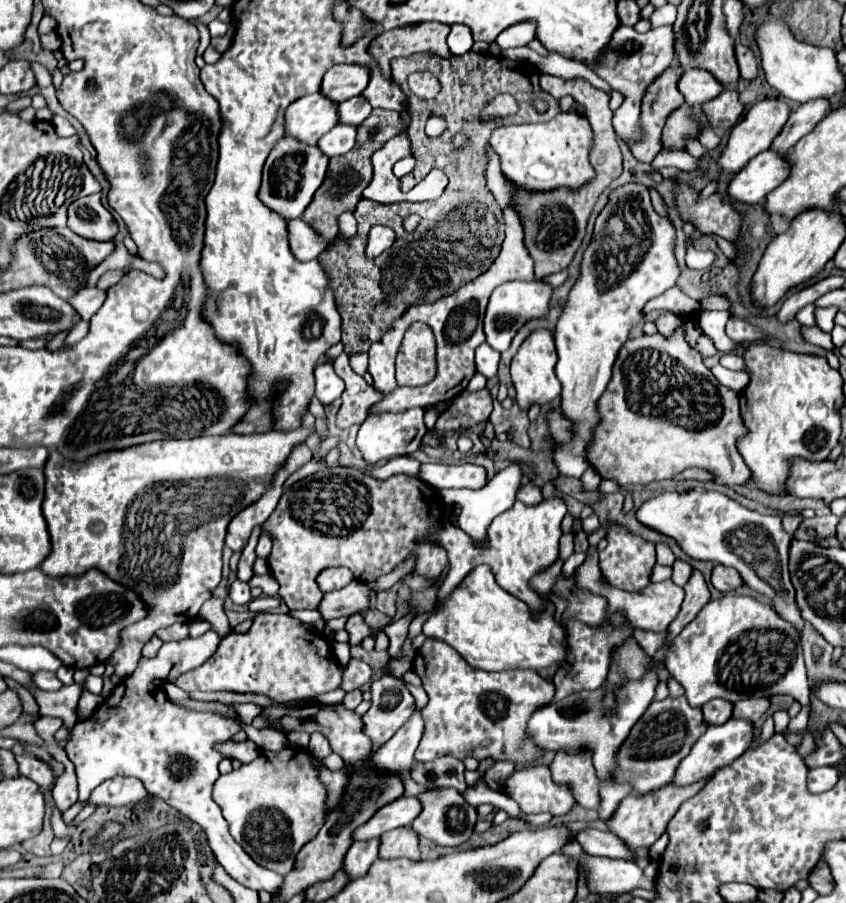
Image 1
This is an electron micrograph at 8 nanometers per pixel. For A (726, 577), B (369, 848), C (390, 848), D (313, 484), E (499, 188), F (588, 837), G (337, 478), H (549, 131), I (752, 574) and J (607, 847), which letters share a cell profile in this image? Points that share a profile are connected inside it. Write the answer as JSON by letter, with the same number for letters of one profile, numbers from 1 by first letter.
{"A":1,"B":2,"C":3,"D":4,"E":5,"F":6,"G":4,"H":7,"I":8,"J":6}

